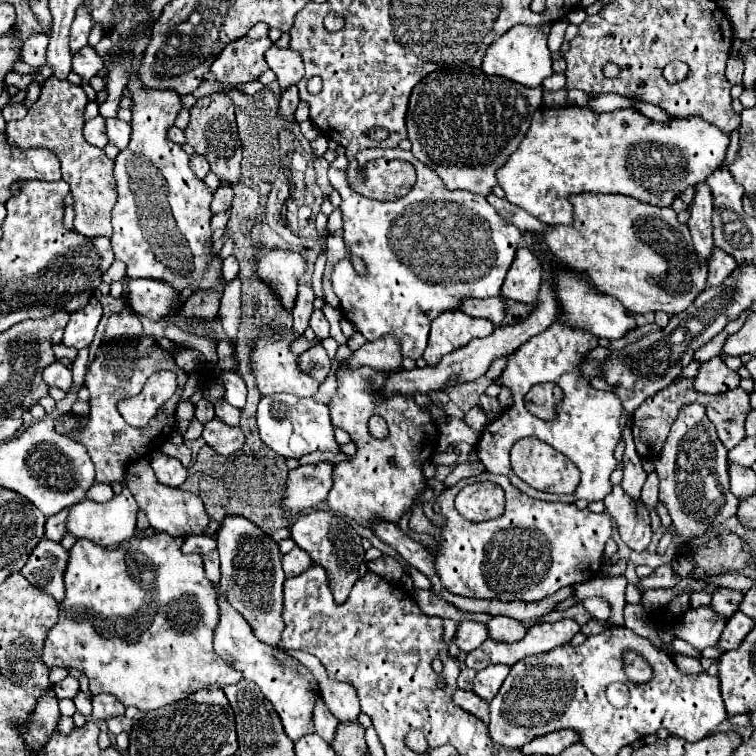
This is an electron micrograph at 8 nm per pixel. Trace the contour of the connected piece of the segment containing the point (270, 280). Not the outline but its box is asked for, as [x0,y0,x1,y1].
[255,247,307,311]

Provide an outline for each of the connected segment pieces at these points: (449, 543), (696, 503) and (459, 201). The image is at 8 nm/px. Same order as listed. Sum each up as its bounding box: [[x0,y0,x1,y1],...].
[[435,471,613,601],[655,403,739,551],[329,149,521,359]]

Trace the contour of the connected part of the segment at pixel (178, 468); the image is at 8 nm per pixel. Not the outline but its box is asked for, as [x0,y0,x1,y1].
[149,451,187,487]

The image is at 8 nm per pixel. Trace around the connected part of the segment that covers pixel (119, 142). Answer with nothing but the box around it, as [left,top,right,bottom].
[107,119,131,149]

